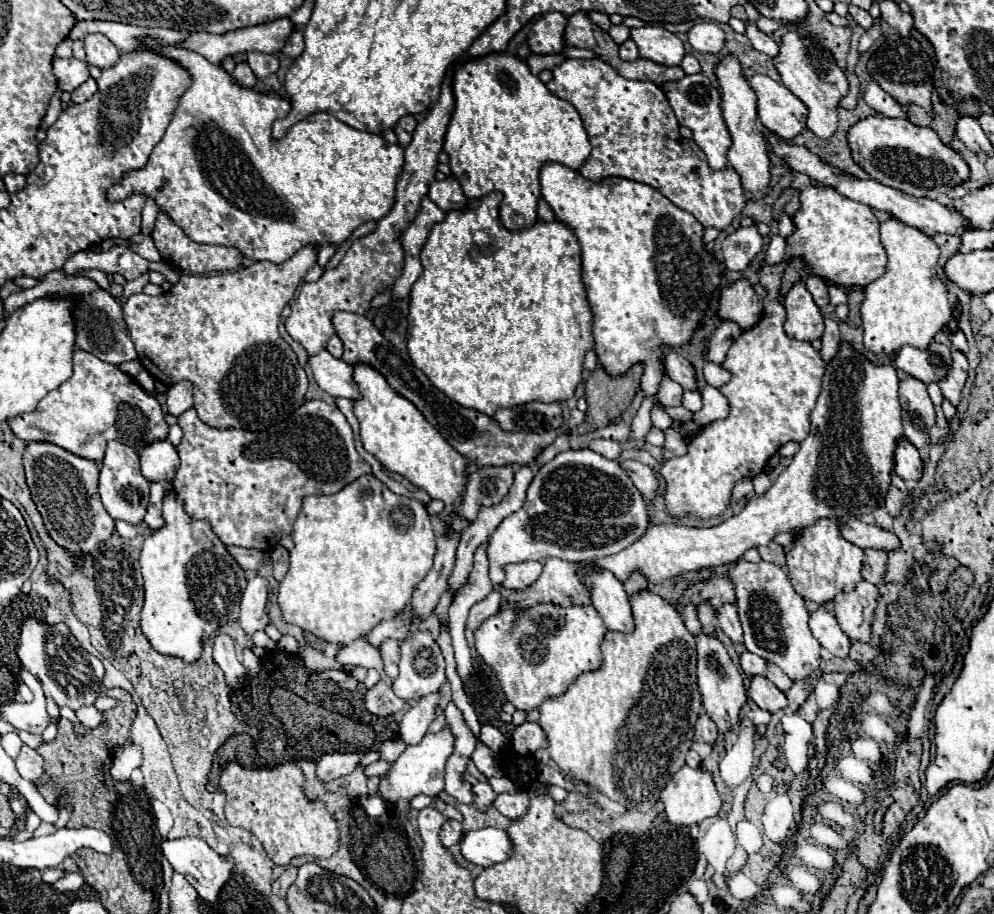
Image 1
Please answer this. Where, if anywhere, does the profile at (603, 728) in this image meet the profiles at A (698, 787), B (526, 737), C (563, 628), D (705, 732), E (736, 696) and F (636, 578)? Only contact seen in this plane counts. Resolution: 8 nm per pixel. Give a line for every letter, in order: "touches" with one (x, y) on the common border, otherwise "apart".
A: touches (668, 779)
B: touches (546, 738)
C: touches (581, 672)
D: touches (695, 722)
E: touches (696, 674)
F: touches (638, 591)

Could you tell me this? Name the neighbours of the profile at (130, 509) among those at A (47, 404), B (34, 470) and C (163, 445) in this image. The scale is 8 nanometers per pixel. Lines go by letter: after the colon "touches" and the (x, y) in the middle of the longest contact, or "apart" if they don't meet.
A: touches (119, 441)
B: touches (100, 495)
C: touches (140, 467)

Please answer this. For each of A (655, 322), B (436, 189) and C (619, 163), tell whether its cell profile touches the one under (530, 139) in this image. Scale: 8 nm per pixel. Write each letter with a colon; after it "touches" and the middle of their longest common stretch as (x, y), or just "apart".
A: touches (547, 162)
B: touches (460, 188)
C: touches (580, 118)

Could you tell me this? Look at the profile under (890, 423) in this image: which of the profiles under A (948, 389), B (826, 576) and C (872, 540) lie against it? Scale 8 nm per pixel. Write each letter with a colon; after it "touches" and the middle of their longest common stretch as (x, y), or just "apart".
A: apart
B: touches (818, 520)
C: touches (848, 517)

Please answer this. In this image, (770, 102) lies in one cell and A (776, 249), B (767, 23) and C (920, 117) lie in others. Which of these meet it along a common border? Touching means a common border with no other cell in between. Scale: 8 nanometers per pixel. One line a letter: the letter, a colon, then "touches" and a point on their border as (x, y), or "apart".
A: apart
B: apart
C: apart

